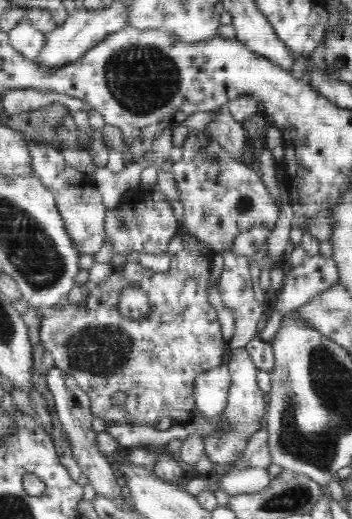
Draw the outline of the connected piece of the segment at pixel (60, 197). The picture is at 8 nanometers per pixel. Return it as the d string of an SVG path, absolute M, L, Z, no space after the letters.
M27 141L27 146L29 146L29 152L31 152L32 174L38 177L41 183L43 183L43 186L53 194L57 209L61 214L61 219L66 223L65 230L67 230L69 238L73 242L74 249L79 250L79 255L95 255L101 249L103 239L105 238L105 224L103 224L103 221L105 219L106 207L102 201L102 195L99 189L93 183L84 185L84 181L82 180L83 174L65 162L63 150L55 149L53 146L45 143L33 143L32 141Z

